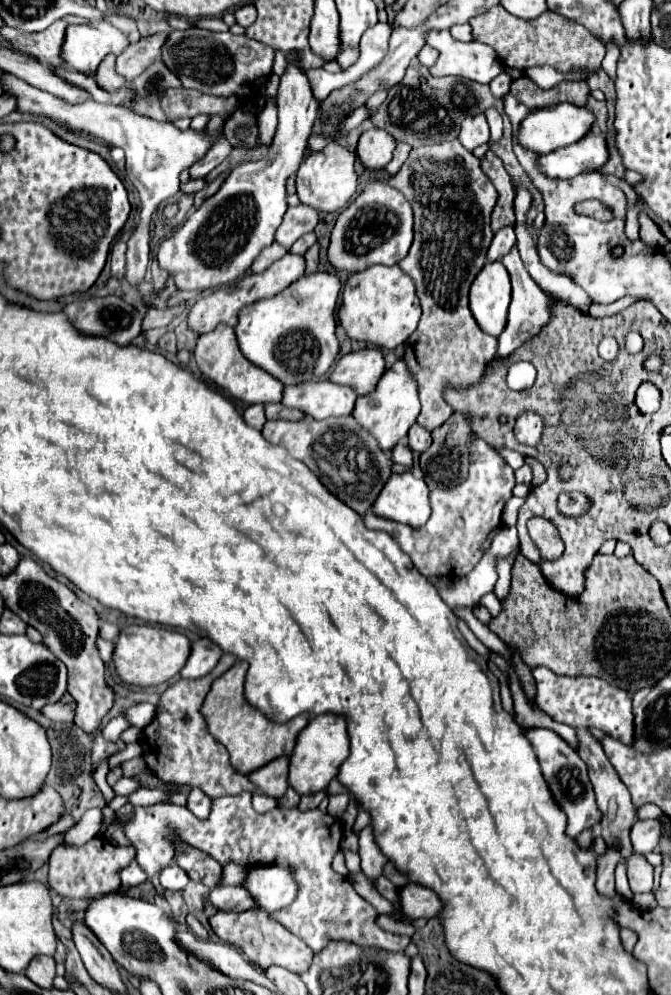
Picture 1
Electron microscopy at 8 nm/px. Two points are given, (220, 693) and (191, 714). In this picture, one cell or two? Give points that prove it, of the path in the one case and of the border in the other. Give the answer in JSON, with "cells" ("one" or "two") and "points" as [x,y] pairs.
{"cells":"two","points":[[232,668],[229,668],[211,684],[211,689],[205,696],[201,706],[201,714],[204,716],[207,730],[209,734],[212,734]]}

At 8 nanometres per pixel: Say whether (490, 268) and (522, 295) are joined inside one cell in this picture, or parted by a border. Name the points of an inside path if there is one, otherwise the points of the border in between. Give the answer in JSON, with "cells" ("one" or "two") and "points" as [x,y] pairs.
{"cells":"two","points":[[498,337],[505,329],[512,294],[510,276],[506,266],[503,266],[501,261]]}

